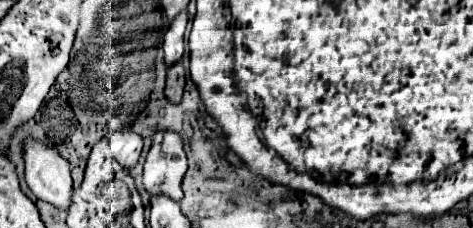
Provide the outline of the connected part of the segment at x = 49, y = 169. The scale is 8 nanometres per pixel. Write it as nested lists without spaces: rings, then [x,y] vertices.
[[[36,141],[26,143],[26,183],[30,191],[58,209],[72,205],[72,177],[68,161],[54,149]]]

